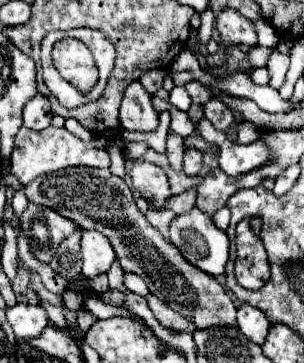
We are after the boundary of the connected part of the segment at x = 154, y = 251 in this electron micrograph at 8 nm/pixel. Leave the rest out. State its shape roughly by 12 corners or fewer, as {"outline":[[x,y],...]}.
{"outline":[[66,167],[24,187],[108,237],[124,273],[190,317],[236,325],[216,277],[138,211],[108,169]]}

